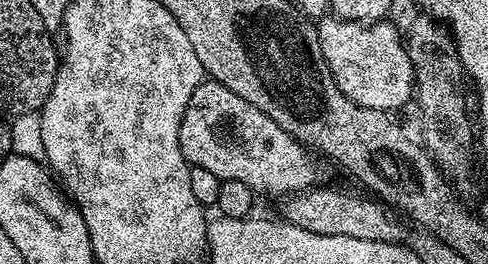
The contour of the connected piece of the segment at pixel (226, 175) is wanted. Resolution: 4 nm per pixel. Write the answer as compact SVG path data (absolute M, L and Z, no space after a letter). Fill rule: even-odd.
M211 80L201 82L200 87L190 96L190 104L180 125L180 151L189 166L206 168L206 172L214 172L214 176L218 176L221 182L242 180L242 184L249 186L257 195L269 194L277 200L307 190L317 181L316 166L312 163L313 155L309 147L290 136L290 132L270 120L270 116L250 104L250 100L244 100L238 96L238 92L232 92L222 83Z

